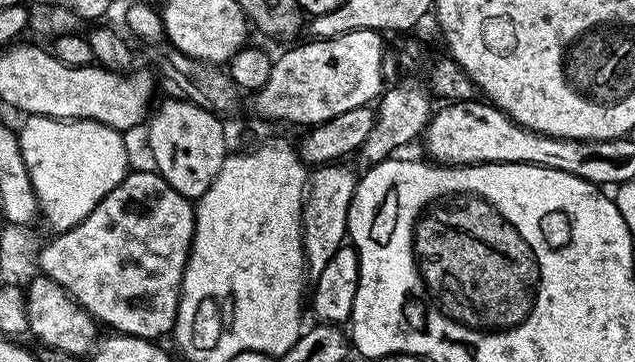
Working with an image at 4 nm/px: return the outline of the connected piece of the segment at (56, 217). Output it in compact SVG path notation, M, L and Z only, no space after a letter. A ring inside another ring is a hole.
M29 116L28 121L18 129L22 159L30 171L30 183L36 192L43 220L56 227L71 227L86 219L89 209L98 207L98 203L114 187L118 187L120 178L125 176L124 137L118 129L112 129L97 121L78 121L75 119L57 119L54 117Z

